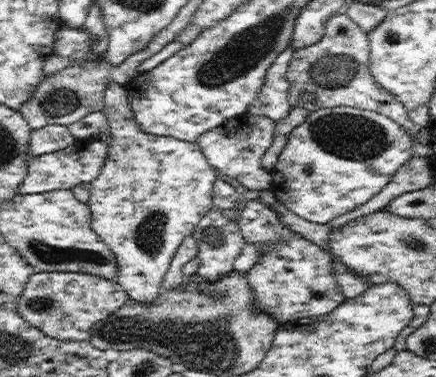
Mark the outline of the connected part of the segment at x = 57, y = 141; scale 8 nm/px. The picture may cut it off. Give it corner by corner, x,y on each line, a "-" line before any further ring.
46,125
39,130
32,130
29,140
29,155
45,155
53,153
74,144
68,126

